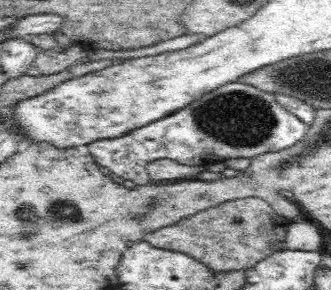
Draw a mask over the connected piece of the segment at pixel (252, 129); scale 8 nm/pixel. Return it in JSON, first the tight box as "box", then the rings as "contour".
{"box":[87,80,308,186],"contour":[[[236,80],[207,92],[168,117],[150,121],[118,137],[98,138],[87,144],[96,165],[138,186],[148,182],[146,167],[157,159],[171,159],[190,167],[222,165],[228,159],[252,159],[281,150],[303,139],[308,124],[282,108],[270,92]]]}

